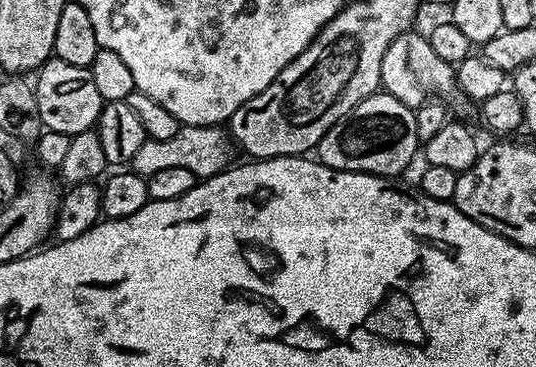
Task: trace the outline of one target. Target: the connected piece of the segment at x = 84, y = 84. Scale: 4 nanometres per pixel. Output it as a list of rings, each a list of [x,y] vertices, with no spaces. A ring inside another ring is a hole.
[[[54,56],[40,66],[35,77],[37,114],[41,117],[44,129],[72,136],[96,127],[103,103],[99,96],[99,88],[95,88],[95,80],[91,80],[88,66],[67,64],[67,60],[59,60]]]

